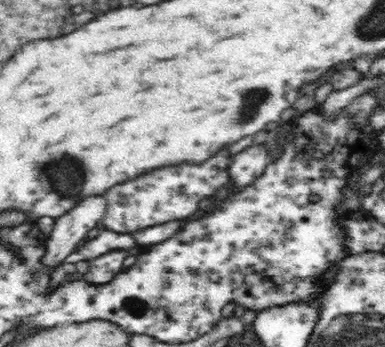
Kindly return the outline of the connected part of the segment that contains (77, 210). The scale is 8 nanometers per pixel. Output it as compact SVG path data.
M103 194L90 195L66 214L55 218L46 240L46 264L51 266L52 270L62 265L72 252L80 248L86 241L86 234L103 220L106 209L107 200Z

